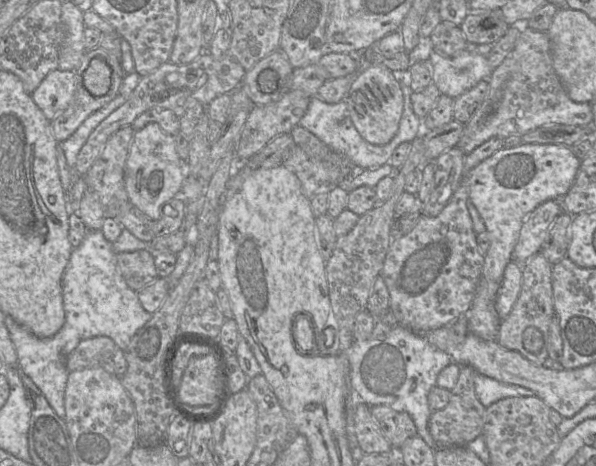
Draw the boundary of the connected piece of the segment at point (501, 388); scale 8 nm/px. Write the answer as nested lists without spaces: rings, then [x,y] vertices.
[[[475,373],[474,386],[477,398],[485,407],[506,397],[530,397],[534,392],[518,386],[502,383],[485,375]]]

